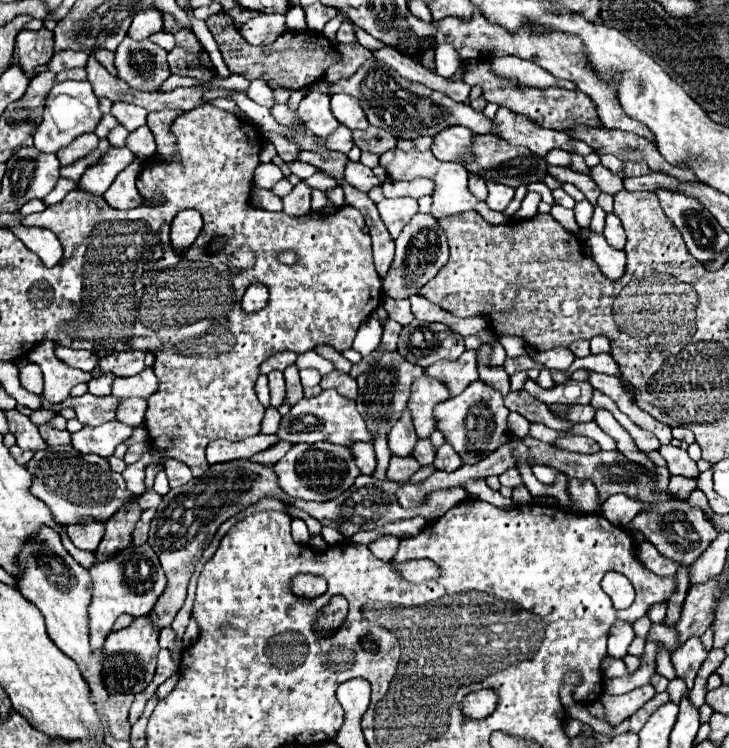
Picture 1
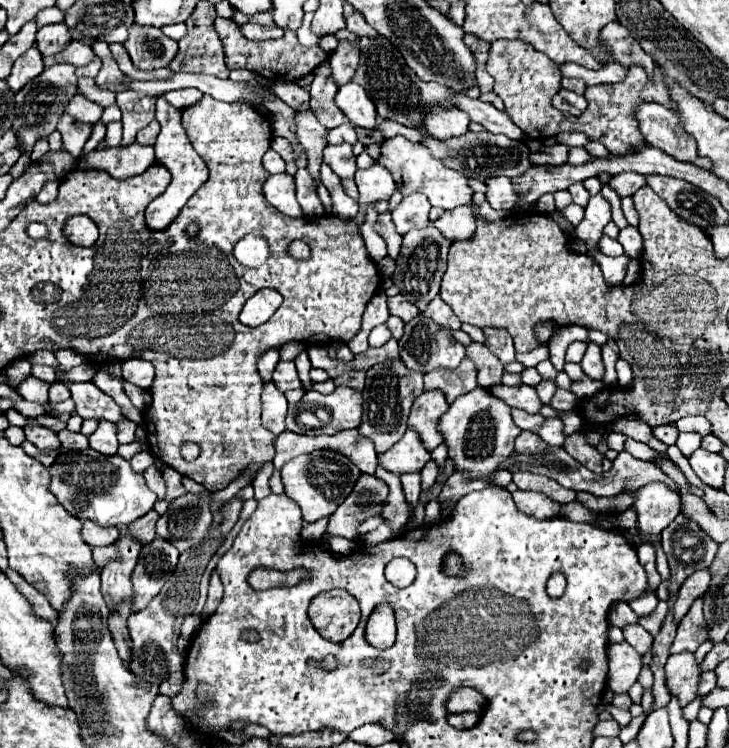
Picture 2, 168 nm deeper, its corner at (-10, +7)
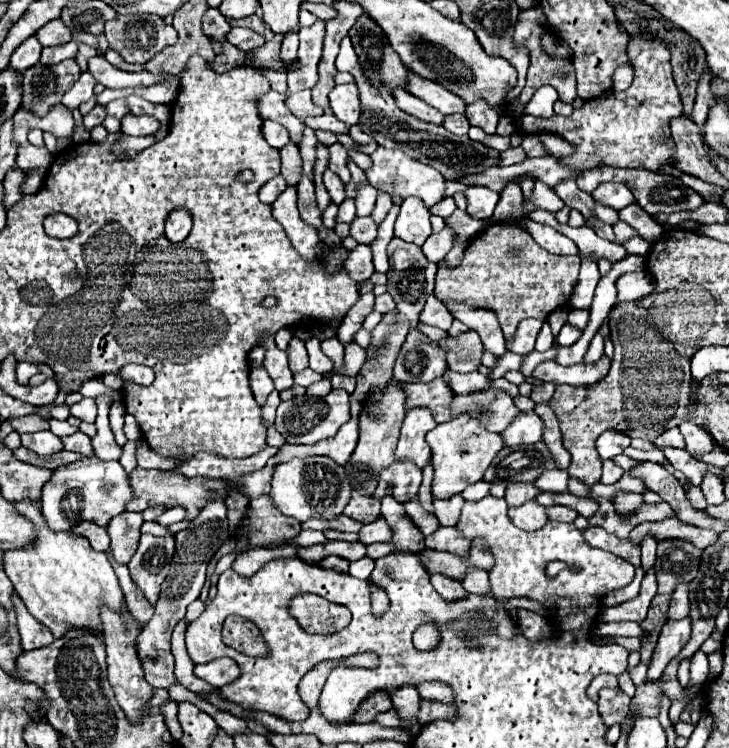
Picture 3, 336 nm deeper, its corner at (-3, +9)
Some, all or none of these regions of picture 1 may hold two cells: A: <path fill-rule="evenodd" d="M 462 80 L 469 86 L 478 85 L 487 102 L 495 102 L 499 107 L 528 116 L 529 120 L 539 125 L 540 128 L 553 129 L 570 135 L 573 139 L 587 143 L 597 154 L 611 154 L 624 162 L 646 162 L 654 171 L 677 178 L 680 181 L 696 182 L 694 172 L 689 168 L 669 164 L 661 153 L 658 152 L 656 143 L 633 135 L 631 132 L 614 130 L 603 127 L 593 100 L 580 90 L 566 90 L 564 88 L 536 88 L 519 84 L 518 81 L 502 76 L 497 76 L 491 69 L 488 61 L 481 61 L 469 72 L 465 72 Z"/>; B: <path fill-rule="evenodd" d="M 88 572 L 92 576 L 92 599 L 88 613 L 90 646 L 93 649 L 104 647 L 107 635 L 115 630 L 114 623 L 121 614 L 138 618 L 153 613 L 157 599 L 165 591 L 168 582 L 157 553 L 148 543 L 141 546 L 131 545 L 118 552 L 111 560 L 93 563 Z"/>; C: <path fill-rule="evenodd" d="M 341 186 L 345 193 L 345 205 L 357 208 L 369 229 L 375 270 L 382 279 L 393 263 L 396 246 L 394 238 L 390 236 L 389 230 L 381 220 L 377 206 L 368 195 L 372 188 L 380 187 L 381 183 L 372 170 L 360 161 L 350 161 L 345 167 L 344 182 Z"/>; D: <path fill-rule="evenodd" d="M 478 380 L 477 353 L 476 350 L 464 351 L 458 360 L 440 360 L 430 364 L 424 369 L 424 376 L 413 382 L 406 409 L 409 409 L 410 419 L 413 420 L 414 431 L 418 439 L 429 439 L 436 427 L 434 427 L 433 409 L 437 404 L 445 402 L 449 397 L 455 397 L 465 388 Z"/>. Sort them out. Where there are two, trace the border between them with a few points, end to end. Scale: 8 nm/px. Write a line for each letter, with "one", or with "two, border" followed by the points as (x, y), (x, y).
A: two, border (602, 127), (580, 124), (573, 127), (569, 132), (570, 134)
B: one
C: two, border (344, 181), (358, 191), (363, 191), (367, 194)
D: two, border (424, 375), (441, 382), (448, 390), (450, 396)

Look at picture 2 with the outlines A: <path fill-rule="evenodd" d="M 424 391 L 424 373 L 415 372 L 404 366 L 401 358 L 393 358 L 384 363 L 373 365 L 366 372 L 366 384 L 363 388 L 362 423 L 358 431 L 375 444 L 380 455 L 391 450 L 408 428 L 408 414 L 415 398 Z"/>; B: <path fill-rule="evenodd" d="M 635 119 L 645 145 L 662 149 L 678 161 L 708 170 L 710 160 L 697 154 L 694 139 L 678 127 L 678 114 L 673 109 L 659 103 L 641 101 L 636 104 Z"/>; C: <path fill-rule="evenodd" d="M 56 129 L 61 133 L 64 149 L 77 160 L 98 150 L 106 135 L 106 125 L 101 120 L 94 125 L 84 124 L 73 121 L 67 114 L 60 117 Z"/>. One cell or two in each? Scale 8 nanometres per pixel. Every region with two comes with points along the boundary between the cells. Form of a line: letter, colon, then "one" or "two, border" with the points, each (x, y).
A: one
B: one
C: two, border (93, 125), (86, 141), (80, 156)

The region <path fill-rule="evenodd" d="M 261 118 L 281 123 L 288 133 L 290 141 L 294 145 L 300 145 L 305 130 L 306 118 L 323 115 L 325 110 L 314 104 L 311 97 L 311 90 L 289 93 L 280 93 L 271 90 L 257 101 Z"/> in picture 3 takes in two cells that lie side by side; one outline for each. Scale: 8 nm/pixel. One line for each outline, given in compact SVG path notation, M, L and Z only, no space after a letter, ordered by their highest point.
M308 89L290 93L289 97L287 97L286 105L288 110L303 122L305 122L306 118L317 117L325 113L325 110L321 110L320 107L314 104L311 90Z
M271 90L259 98L257 107L260 109L261 118L281 123L290 133L290 141L298 146L302 141L306 125L288 110L286 101L289 94Z

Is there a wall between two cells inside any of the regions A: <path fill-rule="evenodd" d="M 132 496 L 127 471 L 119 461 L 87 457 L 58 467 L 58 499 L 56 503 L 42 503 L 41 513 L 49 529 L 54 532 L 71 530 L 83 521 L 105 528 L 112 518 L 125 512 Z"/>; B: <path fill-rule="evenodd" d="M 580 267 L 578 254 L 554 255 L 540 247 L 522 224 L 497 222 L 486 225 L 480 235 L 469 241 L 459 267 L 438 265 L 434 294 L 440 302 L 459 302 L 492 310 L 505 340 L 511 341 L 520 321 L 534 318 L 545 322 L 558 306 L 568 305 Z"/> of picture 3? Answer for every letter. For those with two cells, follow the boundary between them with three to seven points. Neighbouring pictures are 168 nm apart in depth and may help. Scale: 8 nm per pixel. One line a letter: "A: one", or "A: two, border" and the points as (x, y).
A: one
B: one

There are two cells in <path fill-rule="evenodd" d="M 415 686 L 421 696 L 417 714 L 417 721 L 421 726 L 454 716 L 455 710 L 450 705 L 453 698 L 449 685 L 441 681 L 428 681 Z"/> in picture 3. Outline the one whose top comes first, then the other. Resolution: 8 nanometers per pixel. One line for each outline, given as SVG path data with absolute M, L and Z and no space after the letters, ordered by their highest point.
M441 681L420 682L420 684L415 686L421 698L446 704L450 704L453 701L451 688Z
M421 698L417 721L421 724L421 726L423 726L434 720L451 718L454 714L455 710L450 704Z

